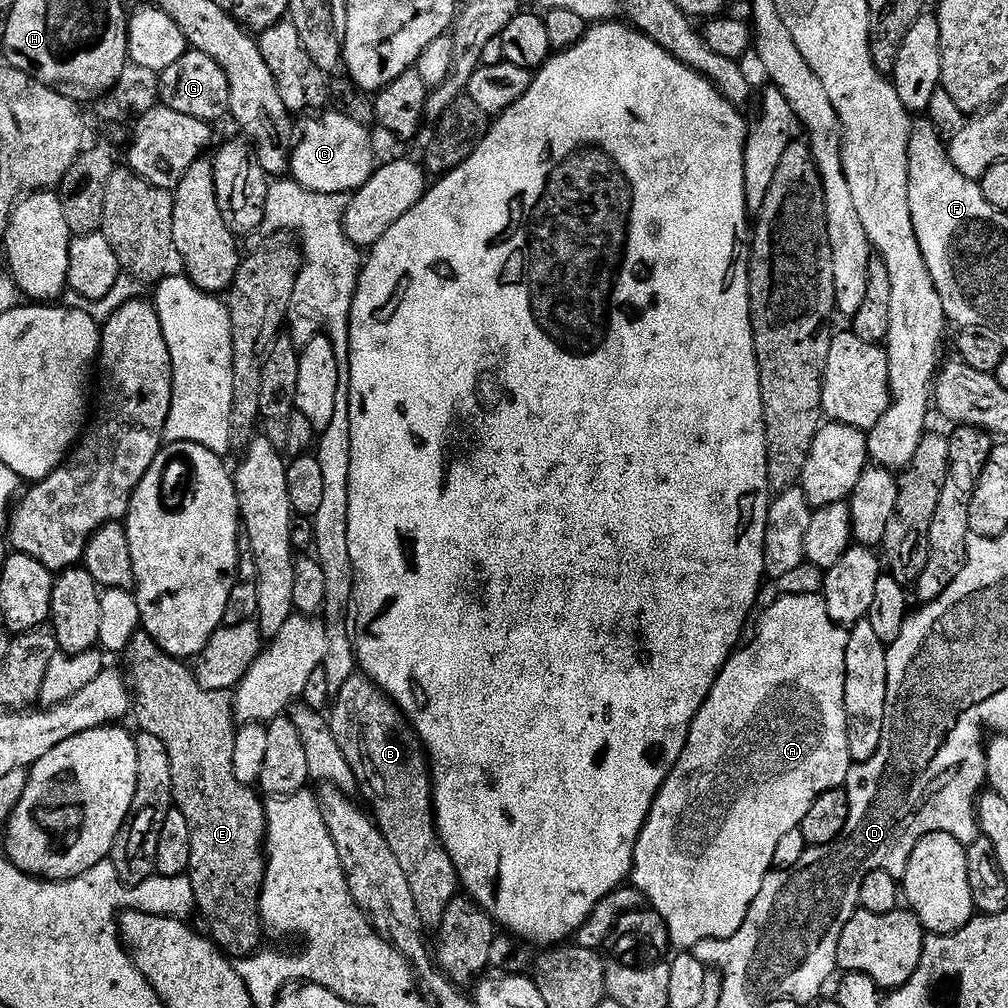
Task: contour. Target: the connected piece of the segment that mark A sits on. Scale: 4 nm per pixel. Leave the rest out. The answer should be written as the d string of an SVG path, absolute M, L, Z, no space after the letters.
M823 595L778 596L767 607L764 617L760 620L760 629L757 630L756 637L748 645L745 643L733 652L726 666L718 674L706 702L688 727L682 758L678 758L674 770L658 790L654 806L642 826L634 850L631 887L637 888L650 905L651 911L658 913L666 922L672 948L676 950L690 950L698 942L725 940L738 934L754 898L758 898L758 890L762 890L762 882L768 877L768 873L773 871L774 850L778 841L785 834L790 834L790 830L799 828L802 818L806 818L806 810L810 810L810 806L814 806L814 802L822 794L835 788L844 788L848 782L848 771L853 766L847 737L845 705L846 646L849 629L836 624L834 618L830 618L830 610L826 610Z

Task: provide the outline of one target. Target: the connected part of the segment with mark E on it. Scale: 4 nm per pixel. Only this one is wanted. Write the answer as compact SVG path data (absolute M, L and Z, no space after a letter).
M146 631L134 634L126 649L127 656L126 672L130 677L139 731L162 738L166 754L170 754L172 799L190 828L190 864L186 876L192 881L199 915L204 915L205 922L212 927L211 939L221 952L232 958L250 956L261 951L260 939L266 936L260 918L260 891L264 885L268 823L261 793L234 778L234 738L238 721L233 693L206 690L197 682L195 671L184 665L187 663L183 659L166 654Z

